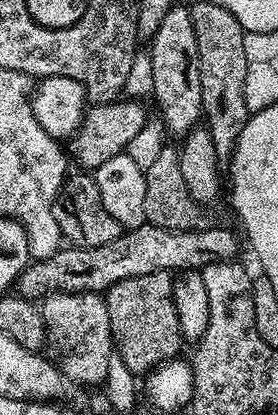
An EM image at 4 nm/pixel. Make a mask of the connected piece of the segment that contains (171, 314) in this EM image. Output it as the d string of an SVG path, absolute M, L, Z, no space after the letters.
M153 271L153 275L137 275L133 279L121 279L121 283L117 283L112 289L106 290L105 300L109 311L109 319L111 320L111 339L114 352L124 361L125 366L128 367L131 373L134 375L146 375L151 370L162 365L164 361L173 361L180 356L179 348L184 348L185 342L181 335L181 323L177 323L177 307L173 307L173 277L171 273Z

